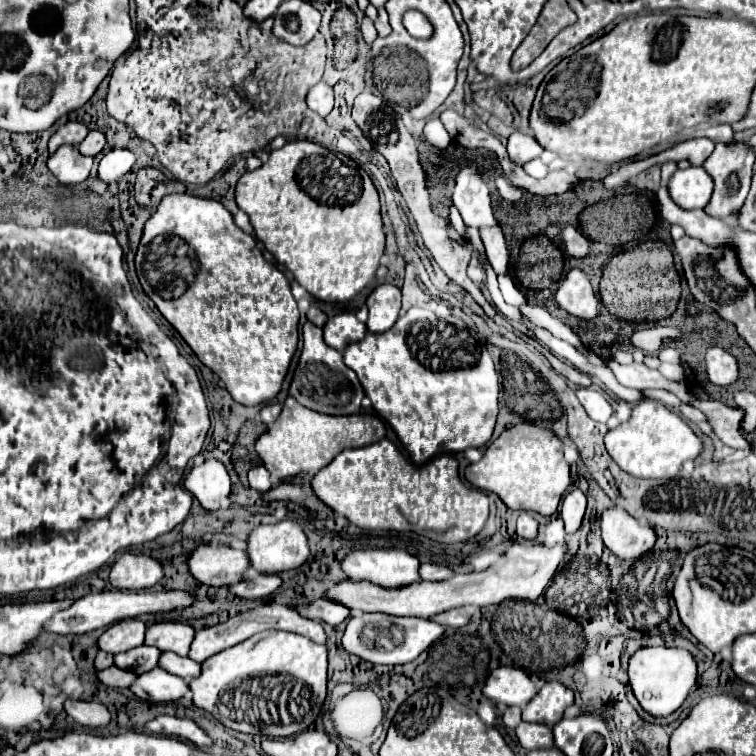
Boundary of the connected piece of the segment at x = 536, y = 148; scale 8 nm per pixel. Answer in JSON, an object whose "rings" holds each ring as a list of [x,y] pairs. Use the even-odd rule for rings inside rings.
{"rings":[[[512,132],[510,138],[508,138],[508,154],[510,154],[510,160],[516,162],[516,164],[526,164],[534,158],[538,158],[540,154],[544,152],[544,148],[528,134],[522,134],[522,132]]]}

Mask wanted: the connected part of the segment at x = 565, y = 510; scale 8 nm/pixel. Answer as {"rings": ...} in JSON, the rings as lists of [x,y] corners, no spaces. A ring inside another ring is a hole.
{"rings":[[[580,488],[568,492],[566,498],[562,500],[562,518],[564,518],[564,524],[566,524],[566,534],[574,534],[580,528],[584,510],[586,510],[584,492]]]}

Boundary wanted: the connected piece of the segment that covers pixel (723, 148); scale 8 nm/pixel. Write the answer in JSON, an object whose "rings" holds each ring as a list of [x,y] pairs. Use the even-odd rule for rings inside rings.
{"rings":[[[716,144],[716,150],[712,152],[712,156],[704,162],[704,170],[712,176],[714,180],[714,192],[712,198],[708,202],[708,206],[704,208],[706,214],[714,216],[714,218],[728,218],[730,214],[738,212],[748,196],[750,190],[750,178],[752,178],[752,166],[754,166],[754,150],[748,148],[746,144]]]}

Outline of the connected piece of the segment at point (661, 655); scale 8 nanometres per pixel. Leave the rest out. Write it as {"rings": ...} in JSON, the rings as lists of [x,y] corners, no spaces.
{"rings":[[[664,646],[640,648],[630,658],[628,676],[630,676],[630,688],[636,700],[640,702],[640,706],[648,714],[662,718],[662,716],[670,716],[686,700],[690,688],[696,682],[696,662],[692,654],[682,648],[664,648]]]}

